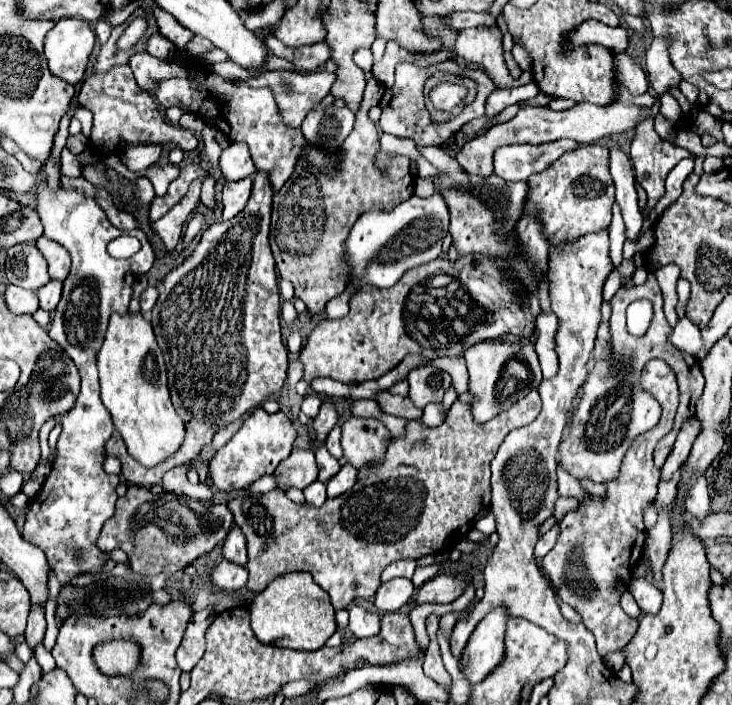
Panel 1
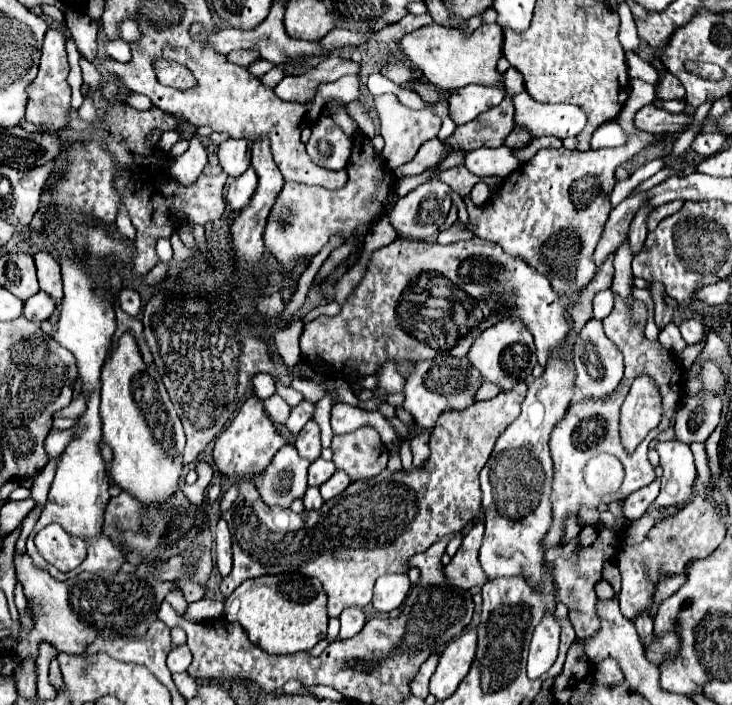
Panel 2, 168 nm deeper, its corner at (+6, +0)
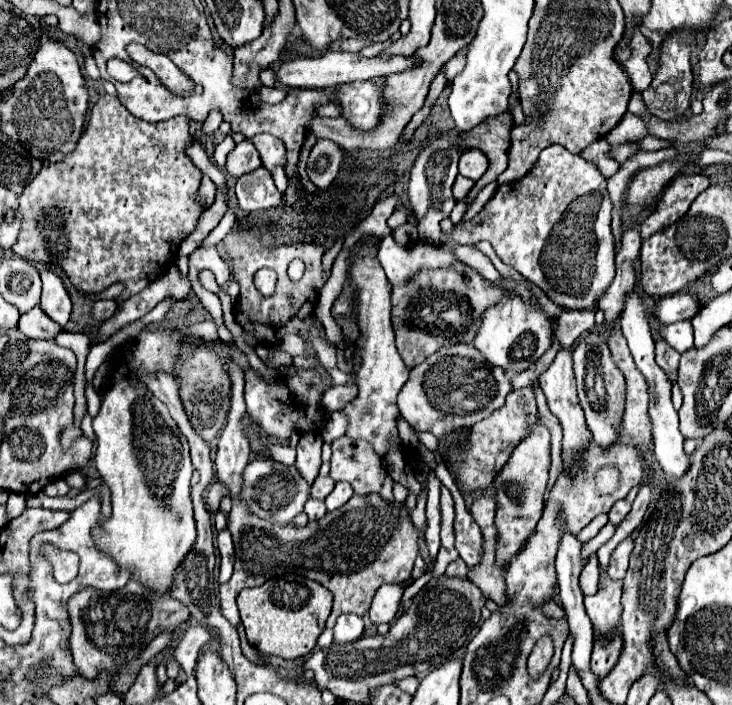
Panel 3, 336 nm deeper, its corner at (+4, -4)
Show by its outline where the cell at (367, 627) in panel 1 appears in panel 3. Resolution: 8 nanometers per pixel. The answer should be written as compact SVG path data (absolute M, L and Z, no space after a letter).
M342 614L334 626L334 640L338 644L354 642L362 636L364 632L364 622L358 614Z

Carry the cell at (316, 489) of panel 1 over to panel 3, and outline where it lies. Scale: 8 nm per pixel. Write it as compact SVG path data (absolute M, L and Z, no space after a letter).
M310 498L308 504L304 506L304 512L308 514L310 520L320 520L320 516L326 514L326 506L324 506L322 500L314 500L314 498Z

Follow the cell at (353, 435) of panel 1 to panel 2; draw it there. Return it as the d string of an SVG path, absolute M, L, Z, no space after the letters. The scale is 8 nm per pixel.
M362 426L356 432L332 438L332 462L352 480L378 476L388 462L388 450L380 442L372 426Z

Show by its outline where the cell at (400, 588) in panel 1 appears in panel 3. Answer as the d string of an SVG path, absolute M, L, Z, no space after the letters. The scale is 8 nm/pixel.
M384 584L376 596L374 602L370 606L370 620L374 624L382 624L382 622L392 622L398 608L400 608L400 600L404 594L404 584Z

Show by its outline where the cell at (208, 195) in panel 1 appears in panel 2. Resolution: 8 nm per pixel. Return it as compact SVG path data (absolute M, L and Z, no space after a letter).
M192 136L190 138L190 148L182 154L182 156L178 156L178 158L174 158L174 166L170 168L172 172L174 172L174 176L184 184L192 184L194 182L194 178L196 176L200 176L202 174L202 170L204 170L204 166L208 164L208 158L206 158L206 148L202 146L202 142L200 142L200 138L198 136Z

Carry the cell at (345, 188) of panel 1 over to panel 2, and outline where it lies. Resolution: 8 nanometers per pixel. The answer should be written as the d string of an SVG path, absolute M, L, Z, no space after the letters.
M362 138L354 142L352 156L348 160L348 182L340 190L326 190L322 186L304 186L286 182L278 200L270 212L264 242L268 252L276 258L280 268L290 272L304 272L308 262L326 246L330 236L352 236L362 224L368 224L382 216L382 204L376 198L376 190L384 180L386 168L382 158L372 148L370 140Z

